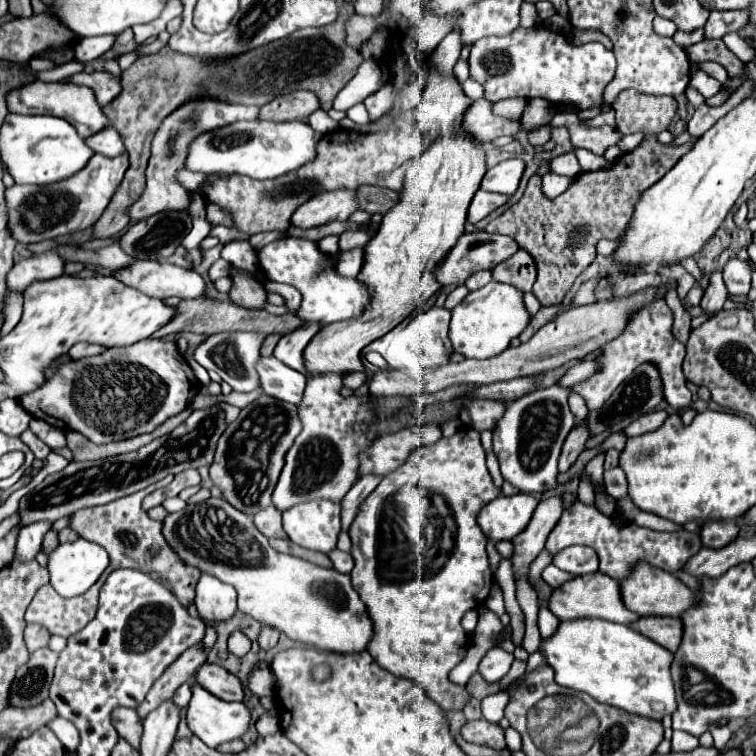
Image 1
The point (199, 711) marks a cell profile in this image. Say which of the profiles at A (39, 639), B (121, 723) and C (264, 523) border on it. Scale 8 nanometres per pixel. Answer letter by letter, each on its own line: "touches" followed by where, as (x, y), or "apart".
A: apart
B: apart
C: apart

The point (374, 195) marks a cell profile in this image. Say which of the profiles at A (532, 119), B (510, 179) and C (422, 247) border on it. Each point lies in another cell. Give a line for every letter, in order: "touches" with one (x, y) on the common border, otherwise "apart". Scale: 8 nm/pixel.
A: apart
B: apart
C: touches (394, 205)

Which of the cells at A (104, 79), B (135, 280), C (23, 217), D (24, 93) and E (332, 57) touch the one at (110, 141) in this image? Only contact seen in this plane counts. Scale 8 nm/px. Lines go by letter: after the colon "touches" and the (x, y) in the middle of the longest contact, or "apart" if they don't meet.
A: apart
B: apart
C: touches (109, 156)
D: touches (97, 132)
E: touches (120, 137)

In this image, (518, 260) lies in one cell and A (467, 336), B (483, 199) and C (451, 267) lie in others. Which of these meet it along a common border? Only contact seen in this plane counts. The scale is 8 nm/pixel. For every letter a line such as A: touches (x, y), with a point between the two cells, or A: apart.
A: touches (509, 284)
B: apart
C: touches (506, 259)

